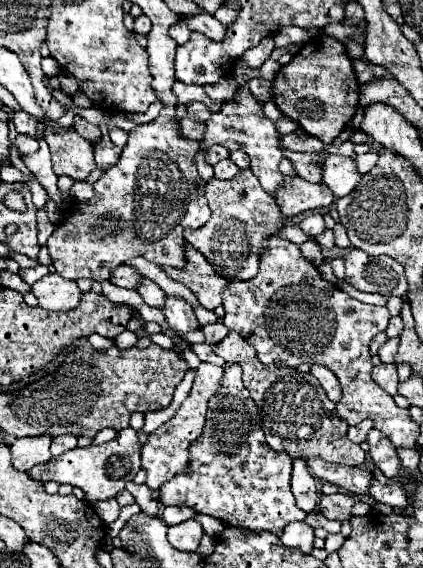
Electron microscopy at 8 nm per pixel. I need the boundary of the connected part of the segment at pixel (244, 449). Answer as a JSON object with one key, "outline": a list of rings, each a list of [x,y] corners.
{"outline":[[[236,363],[224,365],[224,377],[216,395],[208,401],[206,413],[206,427],[204,433],[190,445],[190,459],[188,471],[184,475],[176,475],[160,487],[160,503],[162,505],[188,505],[198,513],[216,517],[232,527],[242,527],[252,533],[270,531],[274,535],[282,535],[284,527],[292,521],[304,521],[306,513],[300,511],[294,503],[294,495],[290,491],[290,473],[292,473],[292,459],[288,453],[278,453],[270,449],[264,441],[264,431],[260,427],[260,415],[256,405],[250,399],[248,389],[242,387],[242,371]]]}

